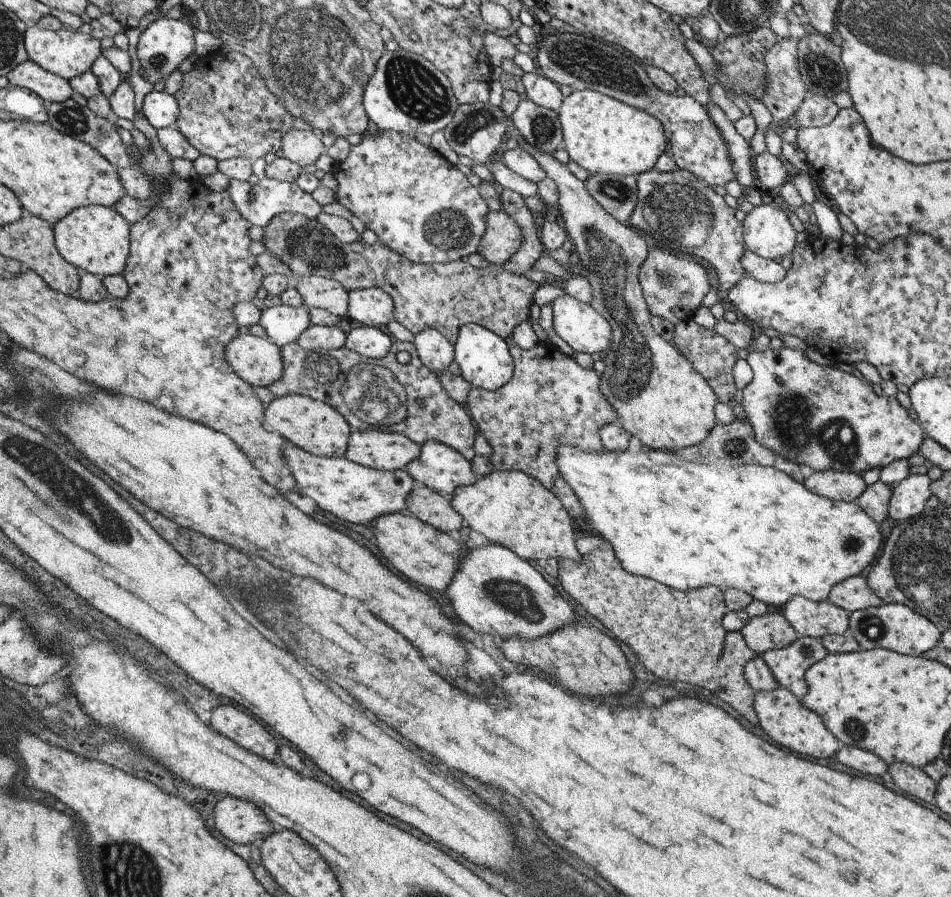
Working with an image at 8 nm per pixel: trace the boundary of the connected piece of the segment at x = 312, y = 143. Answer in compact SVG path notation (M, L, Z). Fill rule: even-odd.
M292 127L286 138L282 140L282 152L284 156L299 164L302 168L315 164L324 152L324 144L320 140L320 134L314 130L298 130Z

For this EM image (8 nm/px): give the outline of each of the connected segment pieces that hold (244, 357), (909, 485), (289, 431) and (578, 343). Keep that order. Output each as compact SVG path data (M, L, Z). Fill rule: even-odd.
M240 335L229 343L228 362L250 384L268 387L284 376L282 348L267 336Z
M924 471L921 474L908 475L892 487L888 518L900 522L918 516L932 495L930 483L931 480Z
M306 395L276 397L265 413L266 426L280 432L288 442L319 457L344 457L352 436L351 425L339 410Z
M570 295L556 298L553 308L553 329L575 352L606 352L612 336L610 323L588 303Z

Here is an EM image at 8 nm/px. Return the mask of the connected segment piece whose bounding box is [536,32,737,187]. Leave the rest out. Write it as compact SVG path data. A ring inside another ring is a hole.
M558 32L557 34L548 34L542 40L539 44L536 58L538 58L537 68L540 70L539 72L542 72L542 76L549 78L557 85L570 86L575 91L584 89L598 91L655 116L664 127L667 141L669 142L668 150L670 150L678 169L691 172L710 186L724 187L727 182L737 180L726 143L719 129L712 122L707 108L702 106L697 100L694 100L688 93L685 96L677 96L666 94L663 90L660 90L650 80L645 66L623 48L595 37L586 37L572 32Z

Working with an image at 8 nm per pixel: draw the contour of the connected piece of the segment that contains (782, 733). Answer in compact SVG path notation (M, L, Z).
M784 687L756 692L753 705L764 732L782 748L788 748L808 758L826 760L842 747L841 742L824 726L822 719L814 711L808 710L797 696Z

